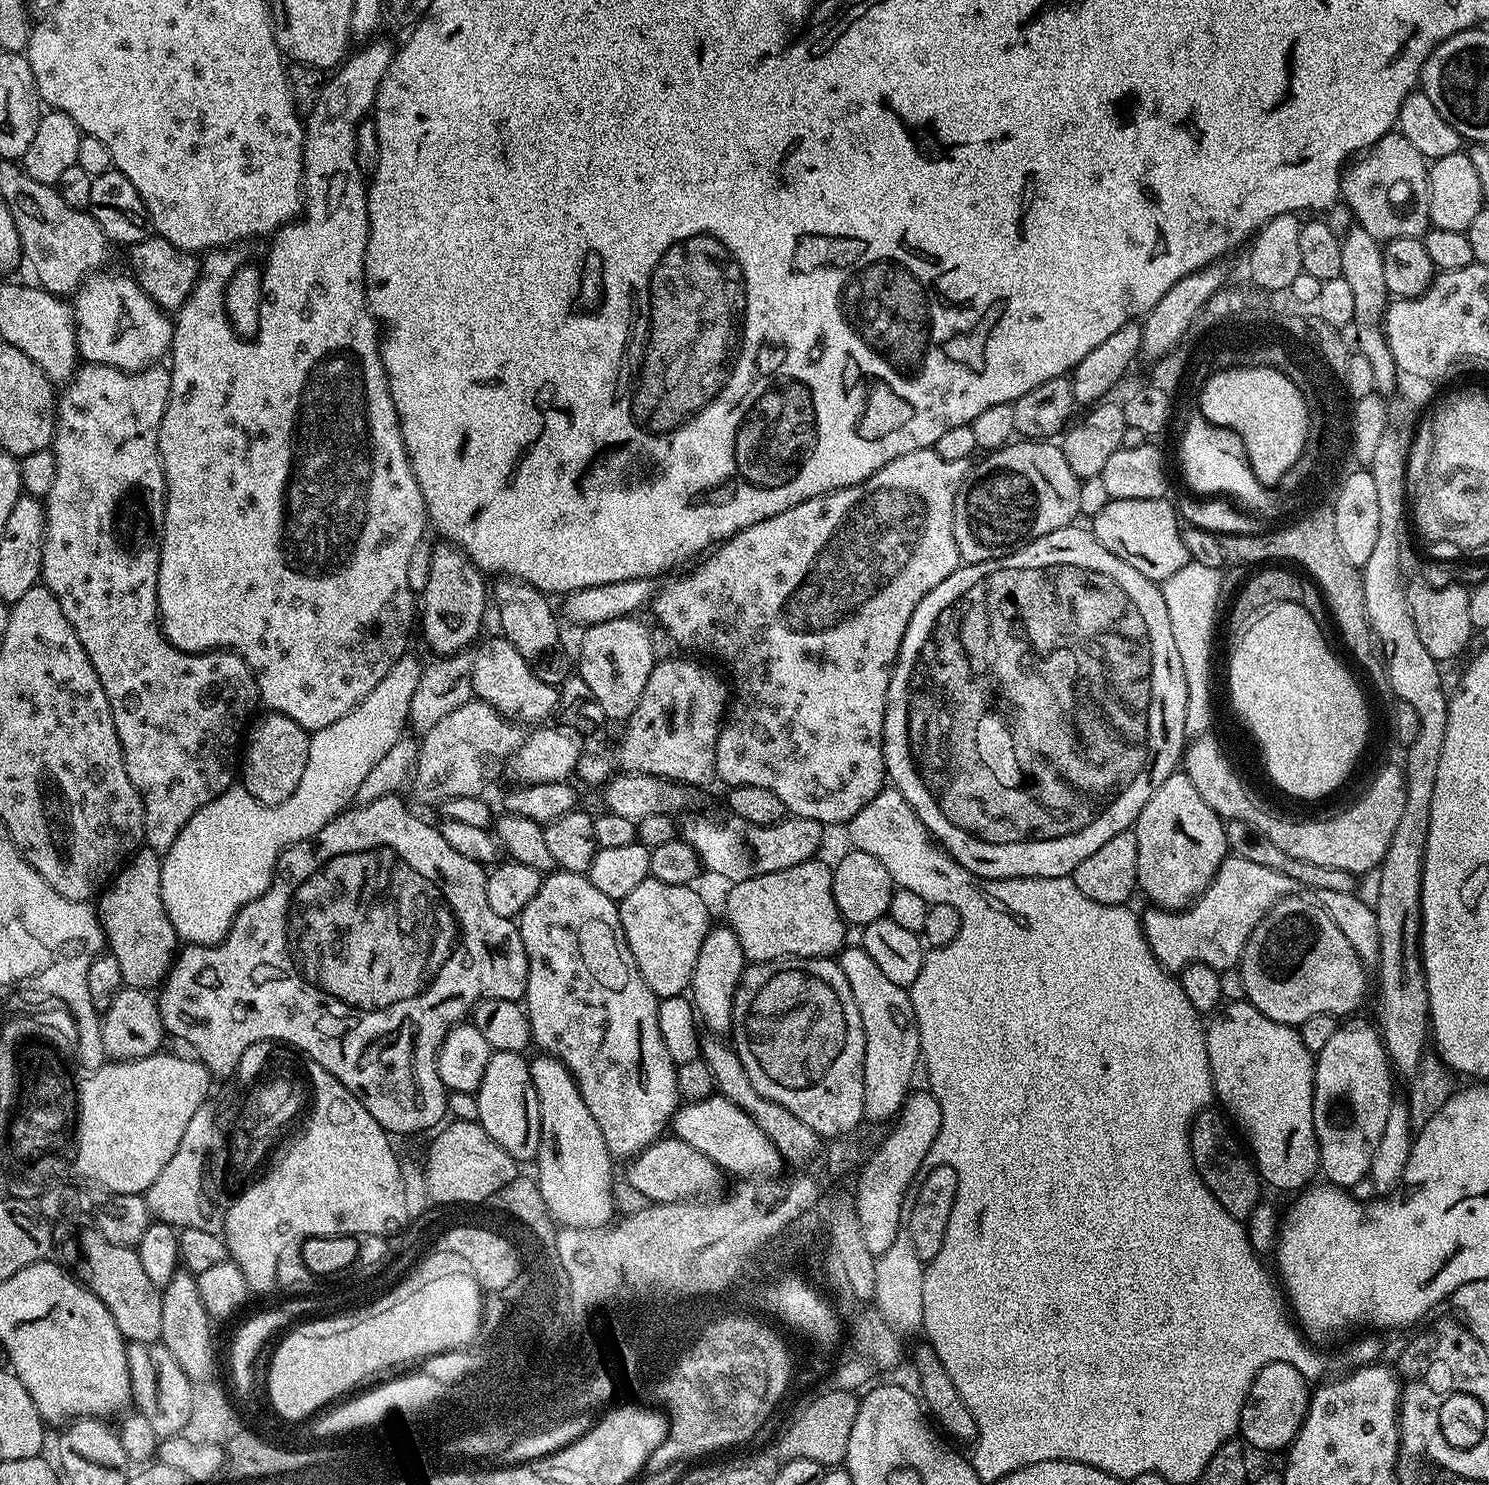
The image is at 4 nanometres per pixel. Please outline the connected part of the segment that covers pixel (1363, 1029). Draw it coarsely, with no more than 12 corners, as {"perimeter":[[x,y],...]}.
{"perimeter":[[1371,1019],[1314,1056],[1319,1171],[1351,1189],[1371,1170],[1394,1073]]}

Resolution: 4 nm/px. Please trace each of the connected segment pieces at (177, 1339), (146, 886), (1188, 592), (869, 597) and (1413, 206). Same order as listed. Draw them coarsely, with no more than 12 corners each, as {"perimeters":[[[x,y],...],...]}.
{"perimeters":[[[196,1276],[161,1291],[160,1340],[195,1381],[211,1377],[212,1327]],[[139,849],[98,903],[123,985],[159,987],[178,950],[159,853]],[[1221,569],[1162,581],[1186,674],[1188,738],[1212,724],[1212,631]],[[968,460],[728,537],[650,609],[728,663],[716,776],[847,825],[885,787]],[[1399,131],[1343,173],[1355,223],[1423,237],[1430,164]]]}

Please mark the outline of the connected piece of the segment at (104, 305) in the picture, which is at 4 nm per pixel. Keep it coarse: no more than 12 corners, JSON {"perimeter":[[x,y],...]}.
{"perimeter":[[131,275],[76,289],[76,347],[141,372],[172,350],[174,320]]}

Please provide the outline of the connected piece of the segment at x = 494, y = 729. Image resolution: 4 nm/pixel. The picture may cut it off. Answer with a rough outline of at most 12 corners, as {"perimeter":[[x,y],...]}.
{"perimeter":[[473,698],[425,731],[414,784],[480,796],[509,717]]}

